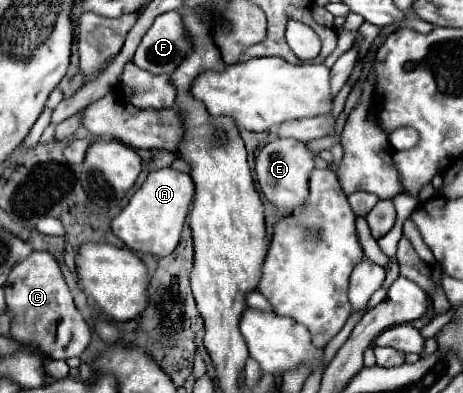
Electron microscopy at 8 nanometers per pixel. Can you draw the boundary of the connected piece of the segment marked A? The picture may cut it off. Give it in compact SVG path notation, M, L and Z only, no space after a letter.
M172 167L152 171L142 183L142 187L136 189L136 193L130 197L128 205L120 211L120 215L114 217L110 227L114 235L122 239L128 249L166 257L176 249L180 241L180 233L184 227L192 197L194 197L194 181L188 173L176 171Z

